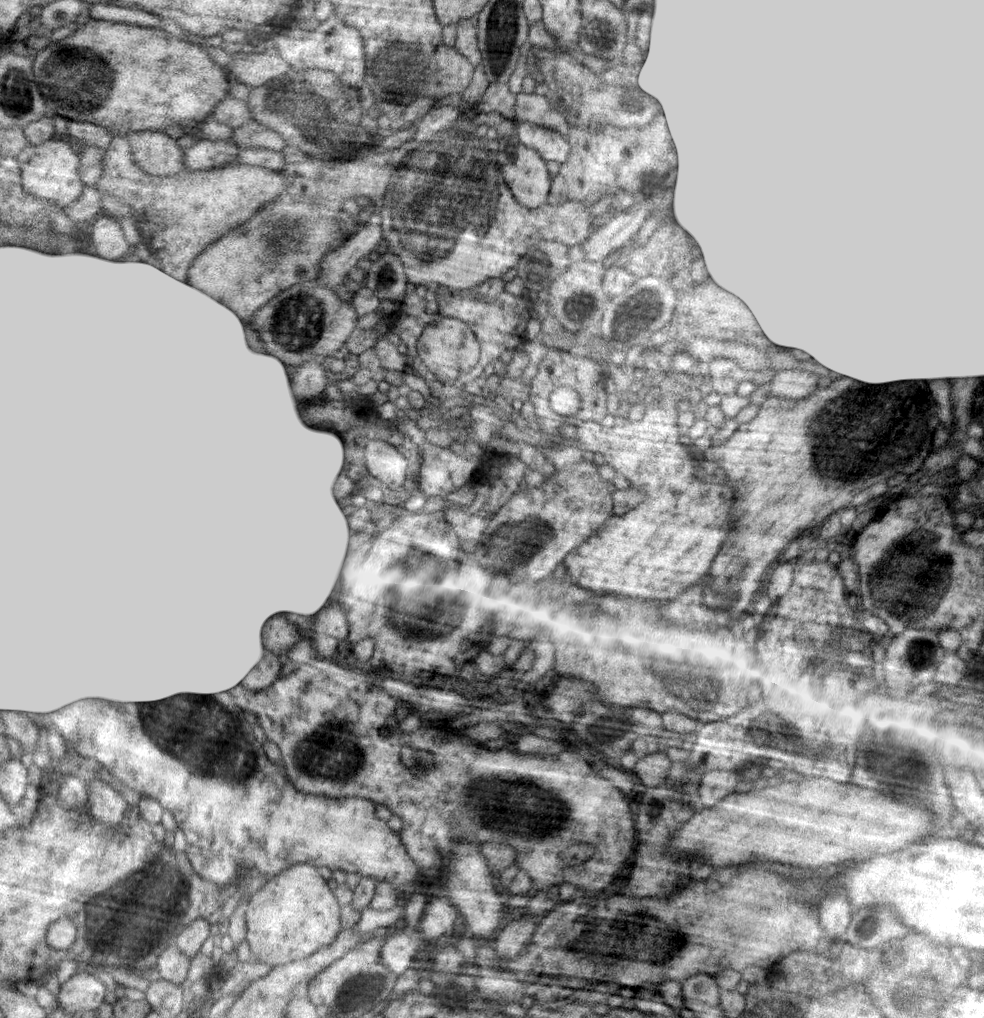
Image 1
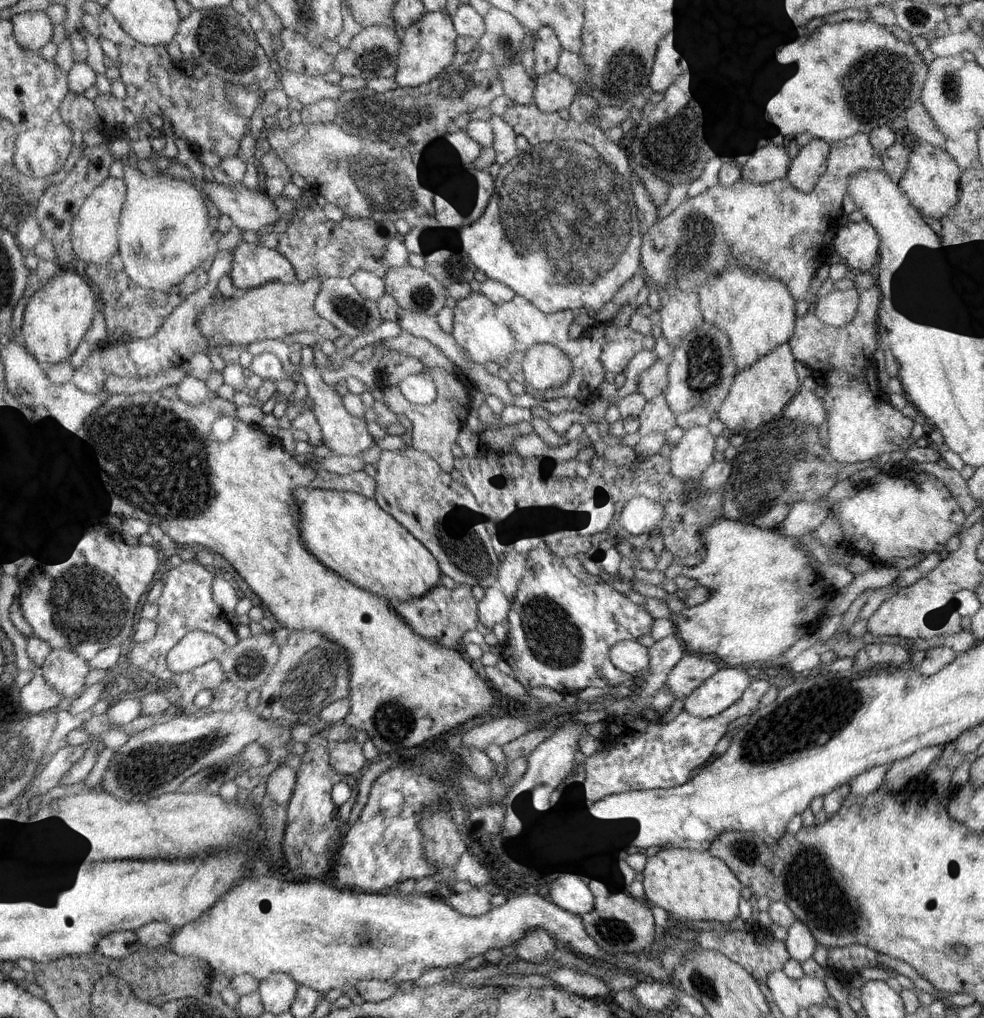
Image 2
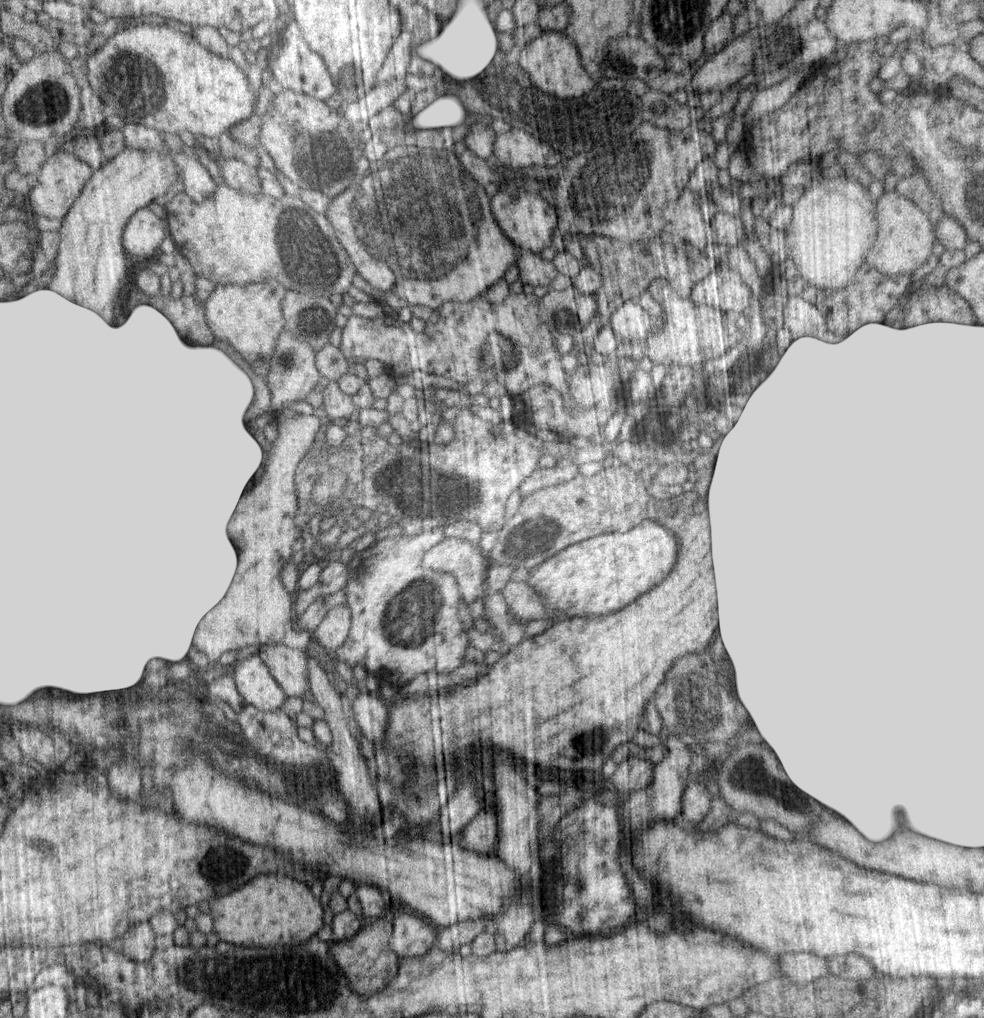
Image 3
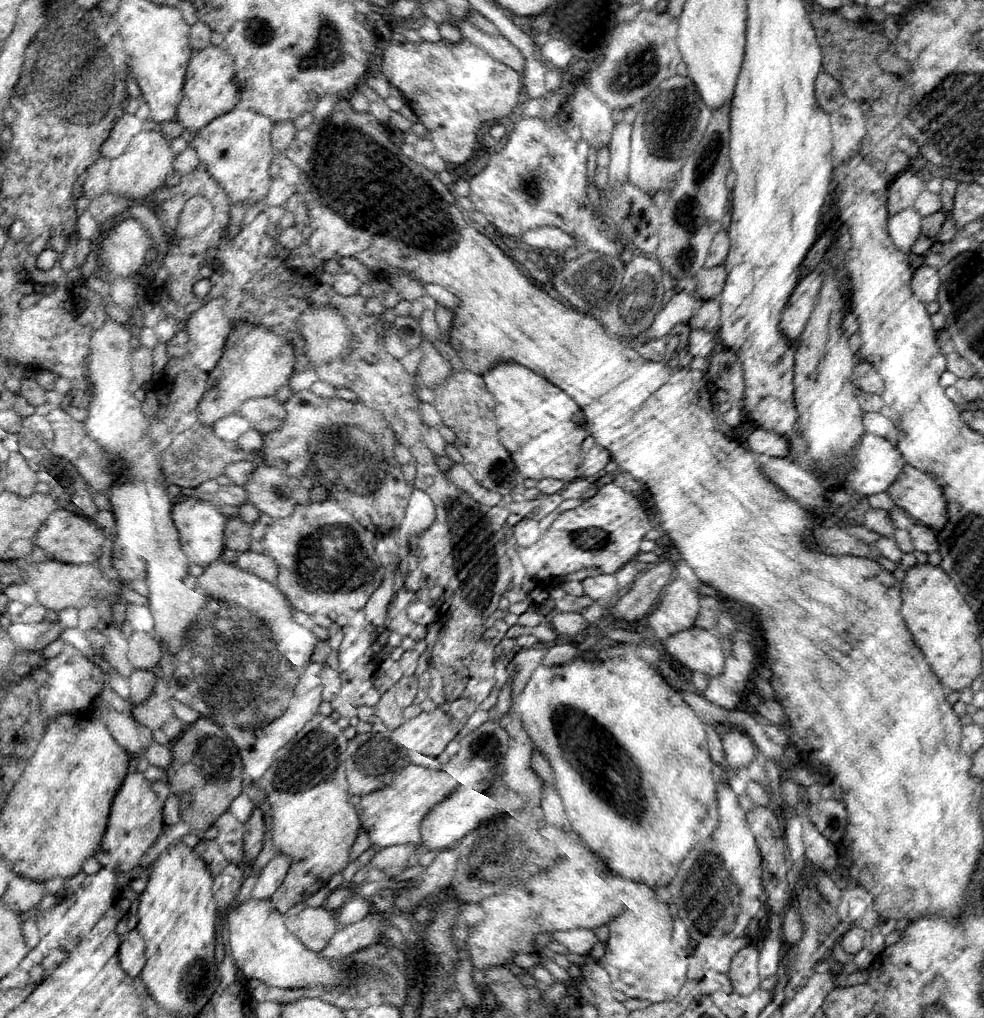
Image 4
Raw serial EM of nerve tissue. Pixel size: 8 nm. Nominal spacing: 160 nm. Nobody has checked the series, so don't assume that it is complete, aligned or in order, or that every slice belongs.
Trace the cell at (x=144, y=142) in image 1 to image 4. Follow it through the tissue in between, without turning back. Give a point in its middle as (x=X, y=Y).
(x=272, y=875)

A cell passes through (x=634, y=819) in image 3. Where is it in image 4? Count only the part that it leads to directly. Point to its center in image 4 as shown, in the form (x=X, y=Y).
(x=679, y=308)

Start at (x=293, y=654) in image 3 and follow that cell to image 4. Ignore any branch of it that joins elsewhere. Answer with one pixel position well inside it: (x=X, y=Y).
(x=676, y=611)

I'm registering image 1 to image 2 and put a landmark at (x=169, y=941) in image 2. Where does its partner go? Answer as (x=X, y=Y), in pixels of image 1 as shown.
(x=803, y=936)

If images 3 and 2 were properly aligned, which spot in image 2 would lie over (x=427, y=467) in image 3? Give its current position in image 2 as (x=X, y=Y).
(x=555, y=491)

